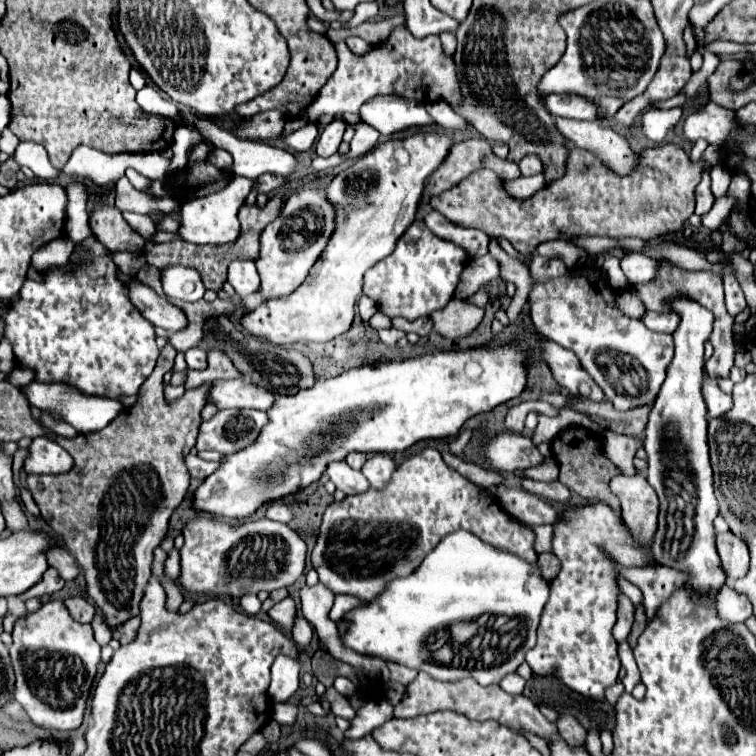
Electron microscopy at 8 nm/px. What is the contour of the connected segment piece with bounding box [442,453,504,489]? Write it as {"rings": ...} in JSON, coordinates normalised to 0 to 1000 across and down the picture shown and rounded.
{"rings":[[[585,599],[585,604],[598,620],[603,620],[608,628],[614,628],[619,636],[624,636],[627,642],[632,642],[638,647],[646,647],[651,642],[661,642],[667,636],[667,631],[653,620],[643,620],[638,615],[619,612],[619,610],[598,602],[598,599]]]}

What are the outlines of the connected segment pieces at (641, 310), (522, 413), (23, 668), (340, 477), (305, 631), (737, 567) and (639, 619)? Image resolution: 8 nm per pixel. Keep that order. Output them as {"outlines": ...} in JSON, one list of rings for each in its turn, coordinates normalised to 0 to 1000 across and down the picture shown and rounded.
{"outlines":[[[[828,385],[828,388],[820,393],[817,403],[820,403],[820,406],[825,409],[825,414],[831,414],[833,419],[849,422],[849,419],[854,417],[854,406],[852,406],[852,401],[849,401],[849,398],[844,396],[844,390],[836,388],[836,385]]],[[[696,530],[696,533],[685,533],[680,538],[672,541],[669,552],[667,552],[667,565],[677,573],[690,573],[693,567],[693,552],[706,544],[706,533],[704,530]]],[[[63,795],[48,811],[24,816],[16,835],[13,872],[21,893],[19,925],[40,951],[69,967],[103,964],[132,874],[132,853],[124,845],[122,827],[95,819],[85,795]]],[[[452,610],[452,612],[437,612],[434,620],[431,620],[431,628],[444,642],[444,647],[455,649],[458,655],[484,652],[489,647],[487,634],[476,623],[463,620],[458,610]]],[[[394,813],[389,835],[386,835],[386,845],[393,853],[407,853],[410,845],[414,844],[415,832],[399,813]]],[[[960,702],[947,710],[947,726],[963,769],[974,769],[989,758],[992,739],[989,739],[989,724],[984,721],[984,716],[979,716],[966,702]]],[[[844,803],[841,806],[841,827],[836,829],[836,837],[833,837],[833,843],[831,843],[831,851],[836,853],[836,856],[841,856],[841,845],[847,843],[847,837],[854,832],[854,816],[852,816],[852,803]]]]}

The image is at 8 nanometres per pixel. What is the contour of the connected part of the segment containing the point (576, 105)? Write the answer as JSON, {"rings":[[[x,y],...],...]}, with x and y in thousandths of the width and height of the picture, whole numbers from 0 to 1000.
{"rings":[[[725,126],[725,128],[720,128],[720,142],[733,155],[772,157],[772,160],[786,160],[788,157],[788,142],[783,139],[783,134],[778,134],[772,128]]]}

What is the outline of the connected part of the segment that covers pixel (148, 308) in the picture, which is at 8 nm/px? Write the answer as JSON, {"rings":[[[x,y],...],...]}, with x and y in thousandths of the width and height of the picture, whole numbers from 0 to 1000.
{"rings":[[[172,377],[169,388],[175,393],[175,401],[185,409],[185,414],[206,433],[214,433],[228,440],[243,438],[249,433],[249,419],[243,417],[243,411],[212,393],[204,382],[193,377]]]}

